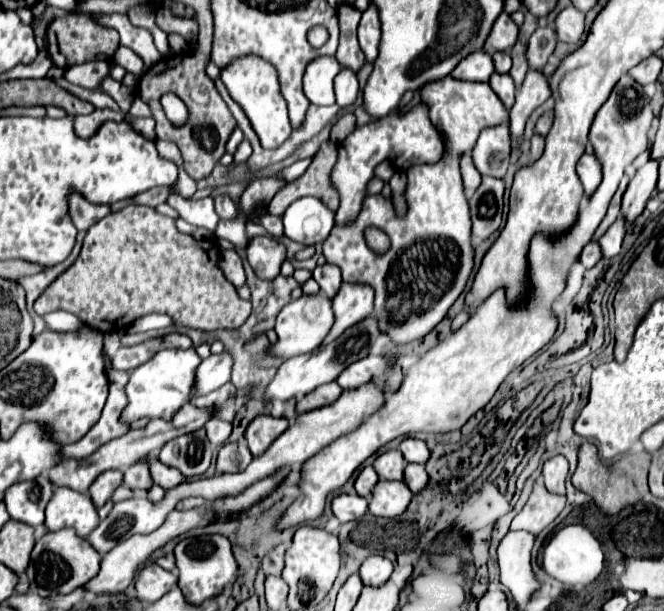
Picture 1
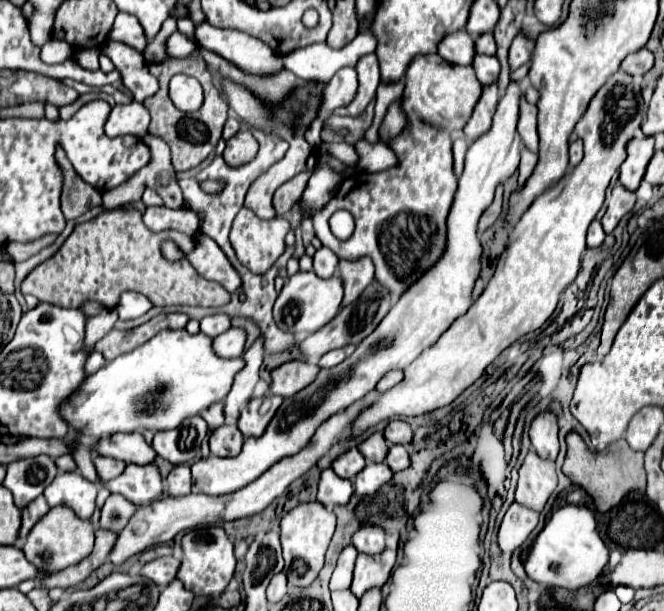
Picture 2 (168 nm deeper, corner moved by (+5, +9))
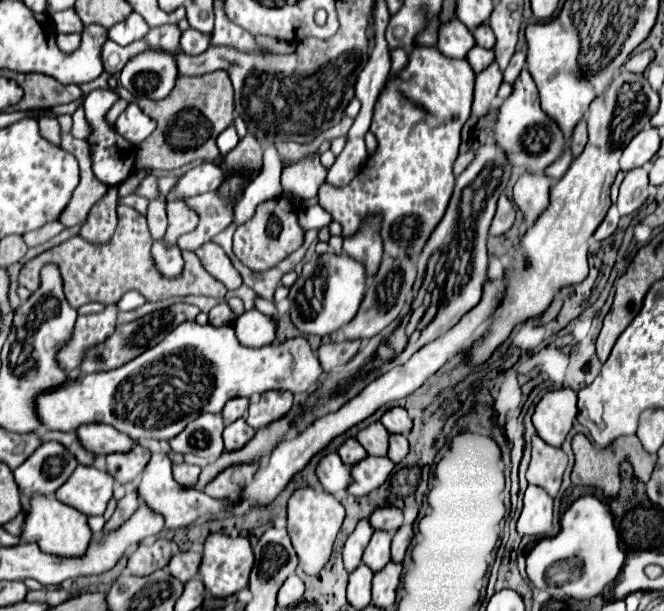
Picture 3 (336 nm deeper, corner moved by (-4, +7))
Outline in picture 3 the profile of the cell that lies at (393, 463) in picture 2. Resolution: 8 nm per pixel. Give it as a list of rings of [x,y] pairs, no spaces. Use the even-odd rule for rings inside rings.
[[[390,434],[390,446],[388,446],[388,458],[392,462],[400,462],[408,454],[408,440],[402,434]]]

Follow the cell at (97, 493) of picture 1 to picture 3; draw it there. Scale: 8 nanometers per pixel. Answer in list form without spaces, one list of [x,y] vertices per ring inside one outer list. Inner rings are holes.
[[[134,444],[128,452],[114,452],[106,456],[106,470],[120,484],[130,484],[140,478],[150,460],[150,450],[142,444]]]

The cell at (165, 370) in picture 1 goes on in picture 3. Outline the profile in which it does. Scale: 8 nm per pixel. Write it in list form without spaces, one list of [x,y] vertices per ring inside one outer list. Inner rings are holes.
[[[184,322],[160,344],[146,350],[132,362],[110,370],[66,380],[34,400],[38,420],[46,430],[74,432],[78,424],[102,422],[118,428],[130,438],[172,440],[202,412],[218,414],[236,396],[254,396],[266,390],[308,392],[320,378],[322,366],[306,338],[290,338],[262,348],[242,346],[234,326],[212,326]]]

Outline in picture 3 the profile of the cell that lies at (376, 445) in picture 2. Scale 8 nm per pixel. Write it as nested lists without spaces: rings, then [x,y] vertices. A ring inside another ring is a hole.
[[[372,422],[370,426],[362,428],[356,438],[366,448],[368,454],[386,456],[386,452],[388,452],[388,436],[390,434],[386,432],[386,428],[380,422]]]

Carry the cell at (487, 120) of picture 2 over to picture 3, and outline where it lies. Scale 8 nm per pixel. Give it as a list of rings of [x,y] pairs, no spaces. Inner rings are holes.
[[[494,60],[488,68],[476,74],[474,82],[474,102],[472,102],[472,114],[482,118],[490,110],[490,102],[496,98],[496,92],[502,84],[502,72],[498,68],[498,62]]]

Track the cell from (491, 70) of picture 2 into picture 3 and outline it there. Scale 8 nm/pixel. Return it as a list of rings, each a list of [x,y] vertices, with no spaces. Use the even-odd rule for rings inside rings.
[[[474,46],[474,48],[468,50],[466,60],[468,60],[468,64],[472,66],[474,72],[480,72],[482,68],[486,68],[486,64],[490,64],[490,60],[494,60],[494,52],[480,48],[480,46]]]

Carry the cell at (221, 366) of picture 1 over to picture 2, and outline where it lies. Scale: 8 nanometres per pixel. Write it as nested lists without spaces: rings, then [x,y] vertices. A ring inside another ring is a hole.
[[[229,328],[213,338],[213,350],[221,358],[239,358],[245,346],[245,332],[241,328]]]

